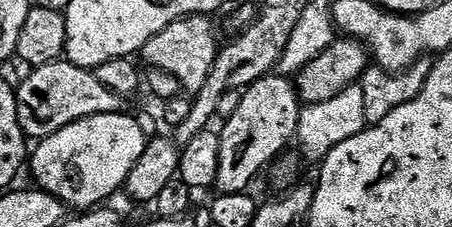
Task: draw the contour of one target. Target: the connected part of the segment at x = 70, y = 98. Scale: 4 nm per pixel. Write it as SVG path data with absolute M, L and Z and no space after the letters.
M58 60L30 69L28 73L21 86L19 82L16 87L19 124L26 139L49 138L55 132L67 128L67 124L75 124L96 114L119 114L126 109L126 99L111 92L111 88L99 84L92 69L76 62Z

